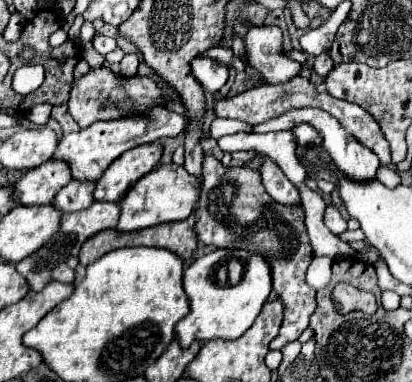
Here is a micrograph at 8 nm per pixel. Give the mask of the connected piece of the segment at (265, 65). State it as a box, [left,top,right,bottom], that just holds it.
[244,27,302,85]

